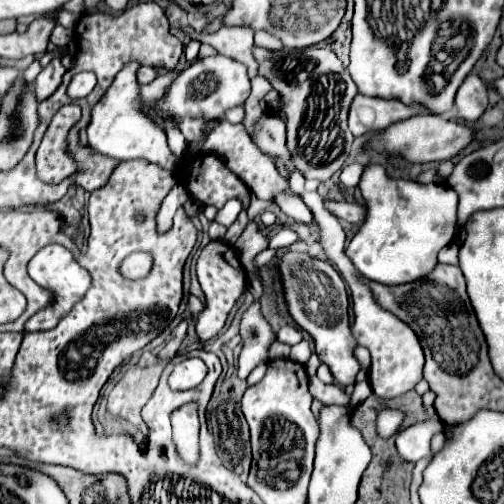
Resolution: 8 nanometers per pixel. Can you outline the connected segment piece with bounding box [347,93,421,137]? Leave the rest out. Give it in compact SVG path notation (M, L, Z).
M357 93L349 107L347 123L349 123L349 131L355 137L361 137L361 135L385 129L387 125L391 125L391 121L401 121L419 113L421 113L419 107L407 107L395 99L383 101L377 97L367 97Z

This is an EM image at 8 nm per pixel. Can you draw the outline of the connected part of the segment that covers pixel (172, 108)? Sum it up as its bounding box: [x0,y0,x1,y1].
[155,55,249,143]

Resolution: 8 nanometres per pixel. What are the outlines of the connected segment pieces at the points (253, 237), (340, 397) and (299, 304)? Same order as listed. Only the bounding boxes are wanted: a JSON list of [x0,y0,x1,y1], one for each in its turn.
[[235,221,269,281],[309,377,351,407],[279,251,361,387]]

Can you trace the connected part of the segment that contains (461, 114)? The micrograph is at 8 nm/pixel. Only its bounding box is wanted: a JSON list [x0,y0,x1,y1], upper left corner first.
[455,75,487,123]

